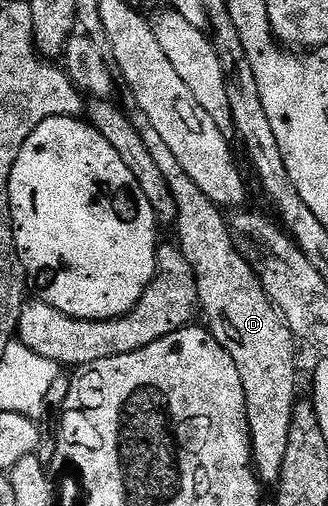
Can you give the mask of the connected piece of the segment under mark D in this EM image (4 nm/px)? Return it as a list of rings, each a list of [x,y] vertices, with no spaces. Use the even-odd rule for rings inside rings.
[[[125,95],[122,107],[132,117],[132,124],[142,134],[146,150],[154,158],[170,194],[176,203],[174,231],[180,235],[178,247],[196,276],[196,288],[200,292],[198,305],[205,316],[206,327],[214,338],[234,358],[238,374],[242,378],[244,406],[248,413],[248,433],[252,439],[252,462],[261,485],[279,485],[283,463],[286,462],[286,446],[290,442],[290,422],[298,399],[296,393],[296,344],[290,326],[266,294],[256,271],[237,252],[232,240],[229,221],[220,205],[198,188],[194,178],[186,174],[178,158],[174,158],[170,146],[162,140],[162,134],[154,130],[150,118],[137,107],[135,96]]]

